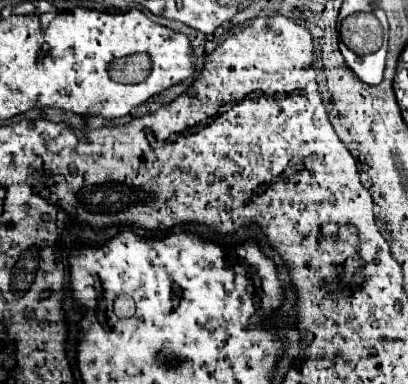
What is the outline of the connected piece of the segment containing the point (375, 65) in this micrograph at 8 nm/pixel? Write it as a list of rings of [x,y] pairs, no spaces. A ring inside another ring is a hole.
[[[340,42],[340,50],[342,50],[344,58],[346,58],[346,64],[358,74],[360,80],[364,80],[366,84],[380,84],[382,82],[384,60],[386,60],[386,46],[382,46],[380,50],[376,50],[372,54],[366,54],[366,56],[354,54],[342,42]]]

